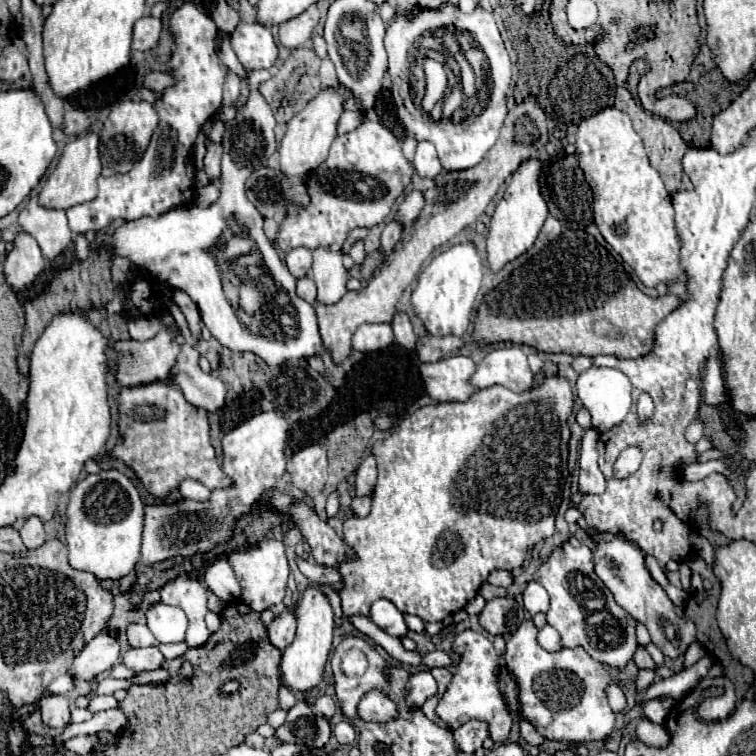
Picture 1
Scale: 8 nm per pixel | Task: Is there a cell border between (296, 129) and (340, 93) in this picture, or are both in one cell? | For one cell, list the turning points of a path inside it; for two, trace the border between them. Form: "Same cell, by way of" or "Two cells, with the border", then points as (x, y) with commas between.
Same cell, by way of (296, 131)

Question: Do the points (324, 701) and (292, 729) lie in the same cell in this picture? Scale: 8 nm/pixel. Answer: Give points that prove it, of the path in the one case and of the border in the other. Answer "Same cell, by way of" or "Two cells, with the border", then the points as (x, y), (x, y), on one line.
Two cells, with the border (312, 704), (314, 711), (318, 715), (323, 716), (323, 718), (326, 718), (329, 721)

